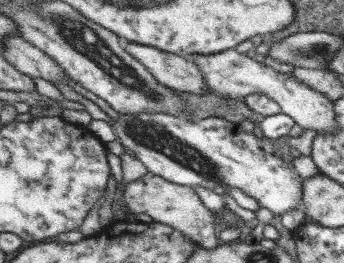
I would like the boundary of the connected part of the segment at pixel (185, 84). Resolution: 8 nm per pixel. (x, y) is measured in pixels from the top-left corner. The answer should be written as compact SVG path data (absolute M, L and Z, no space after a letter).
M123 42L124 50L146 67L160 84L172 90L206 94L206 81L198 67L185 57L158 50L152 46Z

